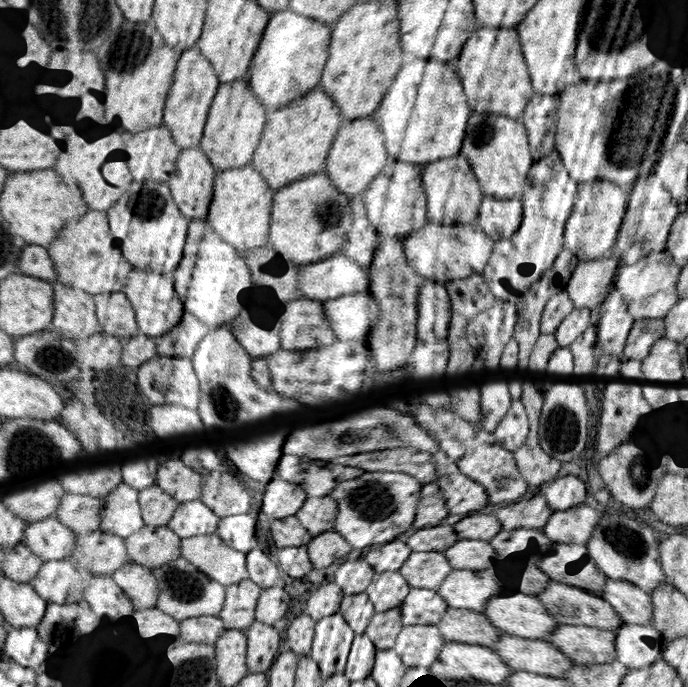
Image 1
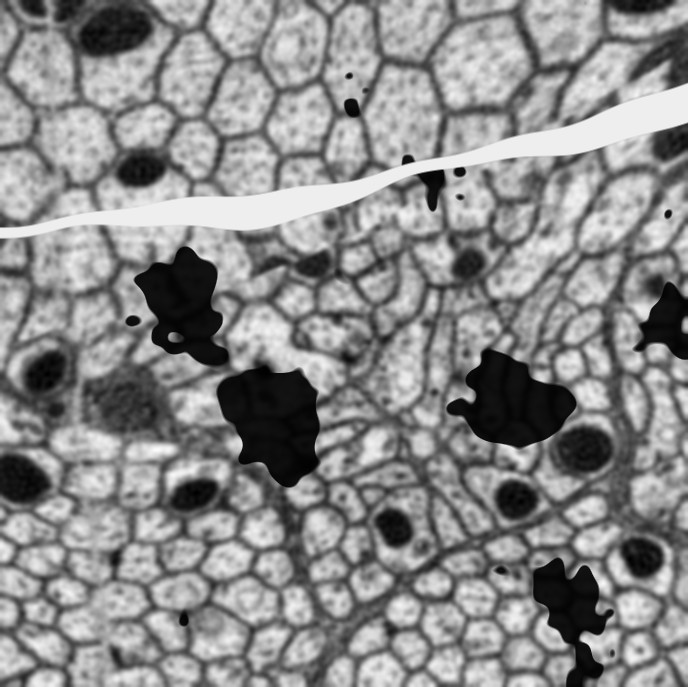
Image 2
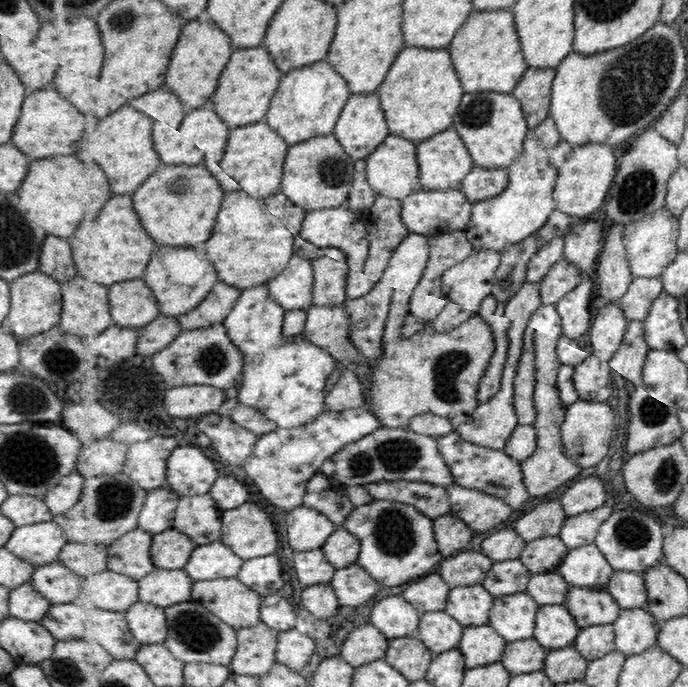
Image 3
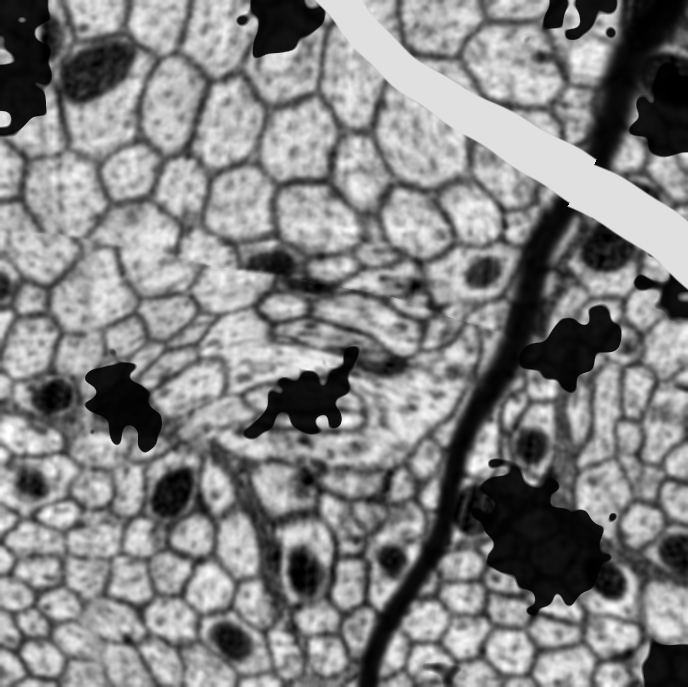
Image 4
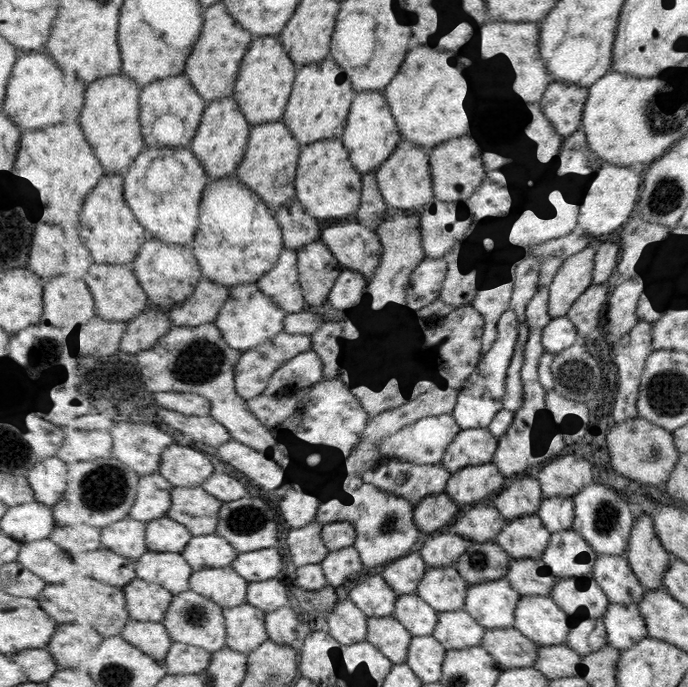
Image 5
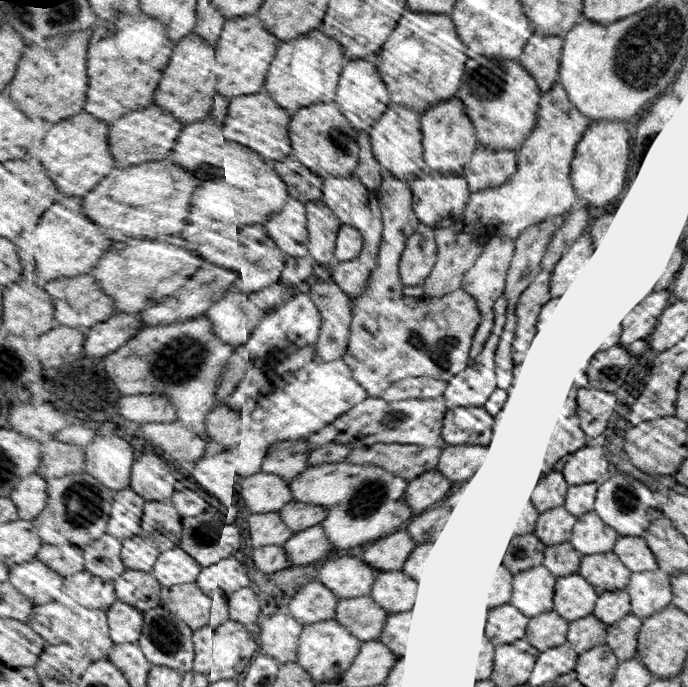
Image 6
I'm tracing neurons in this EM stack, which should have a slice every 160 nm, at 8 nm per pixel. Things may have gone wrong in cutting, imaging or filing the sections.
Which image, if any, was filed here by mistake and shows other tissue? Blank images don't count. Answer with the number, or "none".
none

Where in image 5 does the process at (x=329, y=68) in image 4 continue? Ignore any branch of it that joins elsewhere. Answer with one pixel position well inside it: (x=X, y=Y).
(x=381, y=44)

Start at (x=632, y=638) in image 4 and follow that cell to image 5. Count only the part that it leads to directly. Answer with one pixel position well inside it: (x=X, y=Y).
(x=616, y=577)

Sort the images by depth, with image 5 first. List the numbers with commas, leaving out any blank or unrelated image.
5, 6, 3, 1, 2, 4

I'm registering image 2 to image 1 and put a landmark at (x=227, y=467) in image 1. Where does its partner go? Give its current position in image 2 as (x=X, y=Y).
(x=276, y=498)

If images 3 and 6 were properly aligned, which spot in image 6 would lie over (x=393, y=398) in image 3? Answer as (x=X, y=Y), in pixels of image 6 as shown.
(x=381, y=365)

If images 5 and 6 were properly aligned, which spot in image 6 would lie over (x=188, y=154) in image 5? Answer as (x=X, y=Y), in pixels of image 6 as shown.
(x=174, y=163)

